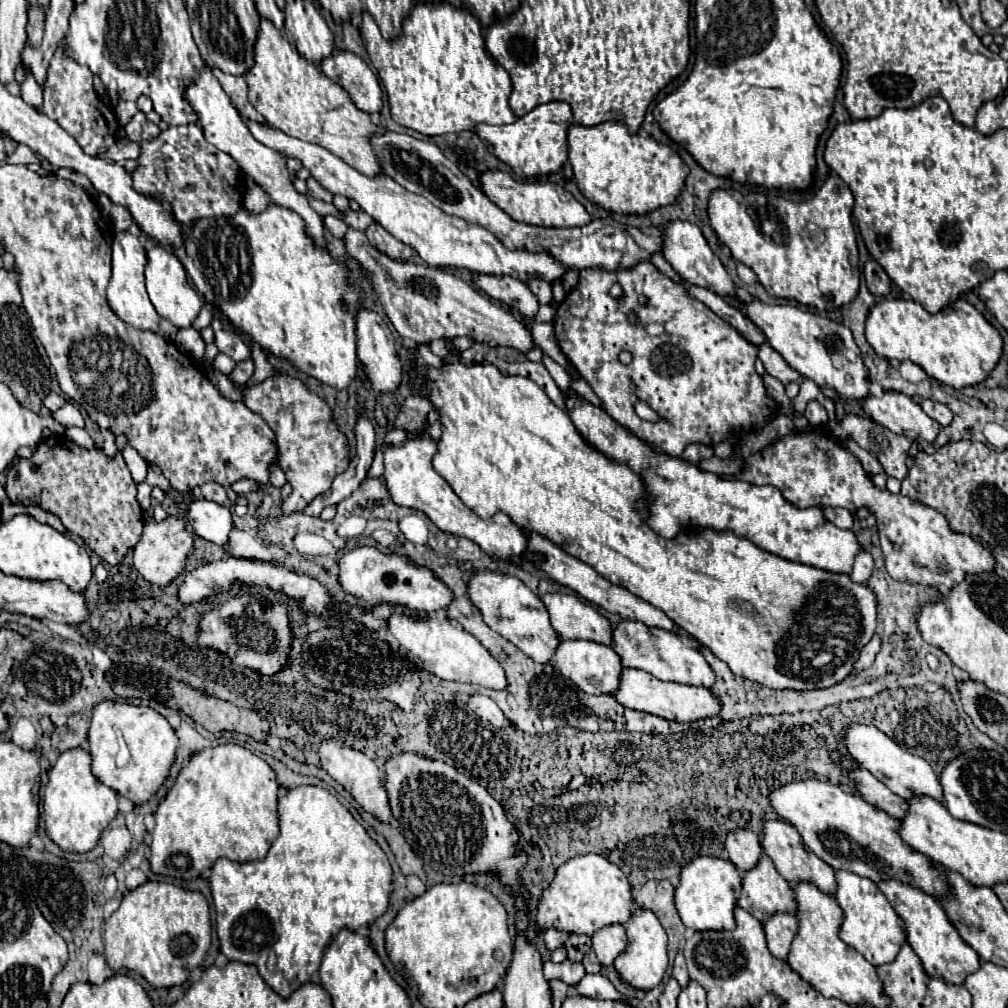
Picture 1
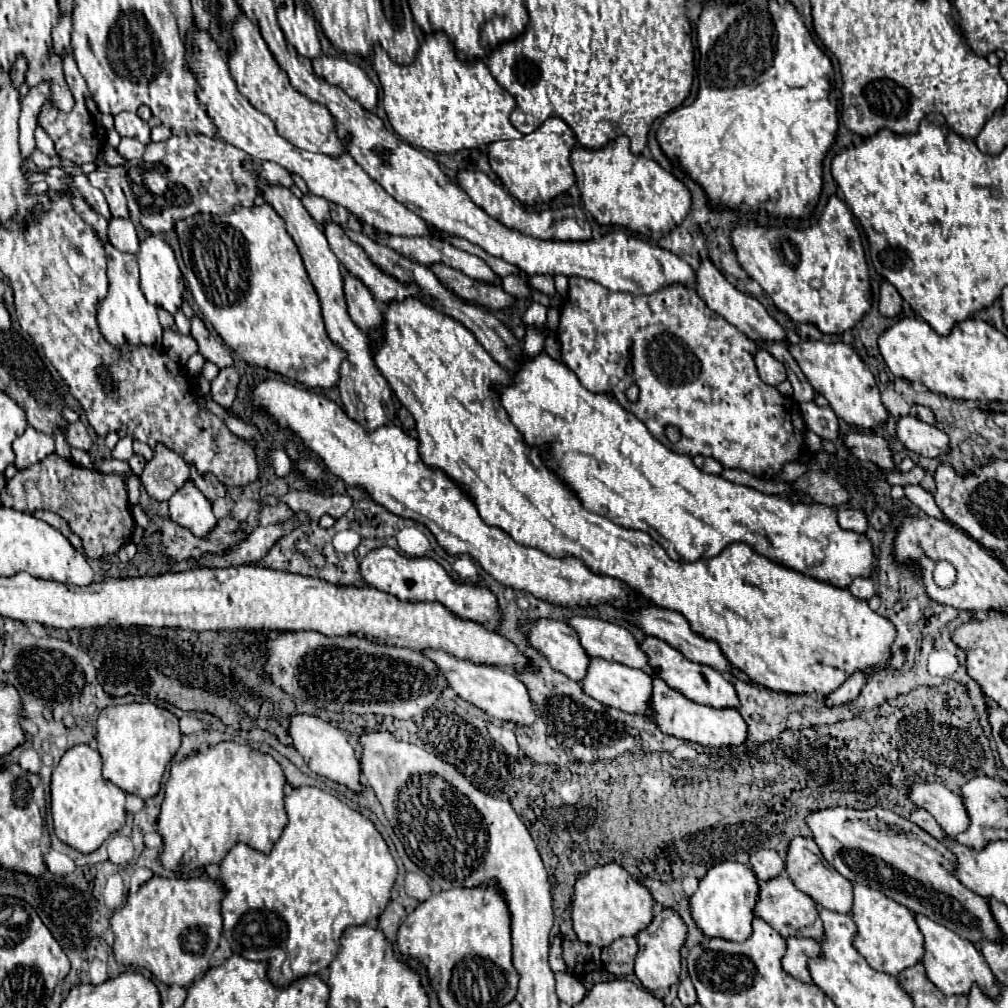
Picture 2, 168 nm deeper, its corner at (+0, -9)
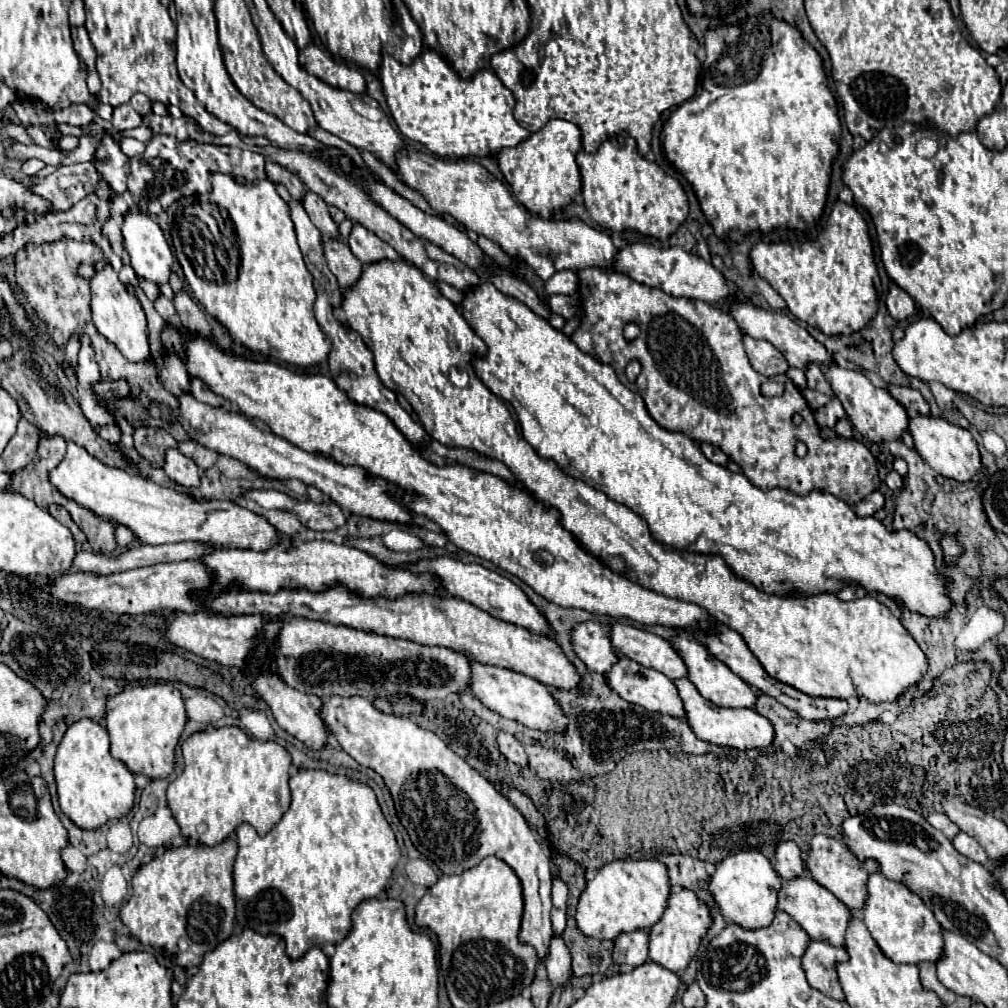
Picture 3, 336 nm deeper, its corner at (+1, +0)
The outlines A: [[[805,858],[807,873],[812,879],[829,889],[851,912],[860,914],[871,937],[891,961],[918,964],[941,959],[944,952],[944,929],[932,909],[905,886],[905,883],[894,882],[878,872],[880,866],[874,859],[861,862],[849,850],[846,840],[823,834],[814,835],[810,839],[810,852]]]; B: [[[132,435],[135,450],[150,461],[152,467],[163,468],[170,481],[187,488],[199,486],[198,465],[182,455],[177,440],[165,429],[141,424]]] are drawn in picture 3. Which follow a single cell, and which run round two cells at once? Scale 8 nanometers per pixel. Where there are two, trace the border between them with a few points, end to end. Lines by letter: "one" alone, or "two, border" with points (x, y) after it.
A: two, border (877, 872), (873, 872), (865, 881), (866, 895), (860, 914)
B: two, border (177, 446), (169, 447), (164, 452), (162, 467)

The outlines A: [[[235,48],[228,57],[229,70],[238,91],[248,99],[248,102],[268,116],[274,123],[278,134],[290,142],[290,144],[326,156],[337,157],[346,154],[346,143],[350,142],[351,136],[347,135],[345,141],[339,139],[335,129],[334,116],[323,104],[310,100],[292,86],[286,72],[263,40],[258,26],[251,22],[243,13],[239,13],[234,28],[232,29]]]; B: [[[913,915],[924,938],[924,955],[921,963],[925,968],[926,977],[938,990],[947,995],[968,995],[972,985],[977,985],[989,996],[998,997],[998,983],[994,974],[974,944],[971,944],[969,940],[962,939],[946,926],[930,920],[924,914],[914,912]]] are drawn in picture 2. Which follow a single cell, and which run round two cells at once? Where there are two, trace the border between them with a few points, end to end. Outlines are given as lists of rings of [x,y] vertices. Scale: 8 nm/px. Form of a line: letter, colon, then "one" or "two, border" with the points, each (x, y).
A: one
B: one

